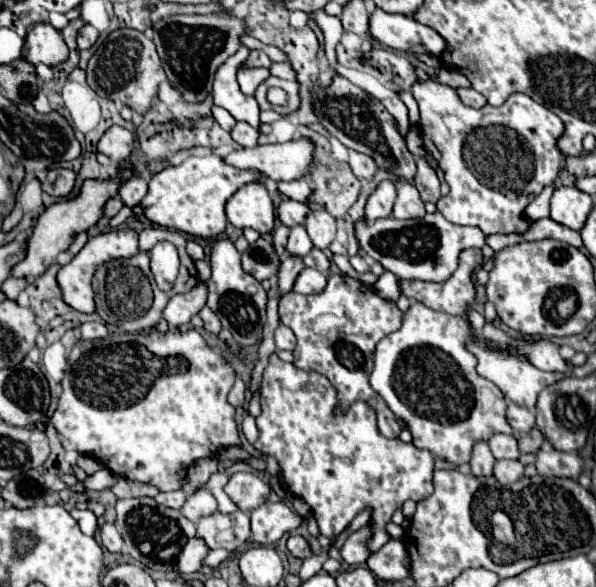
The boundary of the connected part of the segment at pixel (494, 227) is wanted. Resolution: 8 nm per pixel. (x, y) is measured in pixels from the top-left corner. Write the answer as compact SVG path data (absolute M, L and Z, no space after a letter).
M435 80L415 82L411 88L419 104L421 136L425 148L445 170L445 180L451 188L447 196L437 202L437 210L453 224L471 224L485 234L509 234L527 230L527 222L521 220L523 208L547 186L553 184L559 174L563 154L557 150L557 138L563 134L561 120L525 94L511 94L501 106L483 106L481 110L465 106L451 86Z

